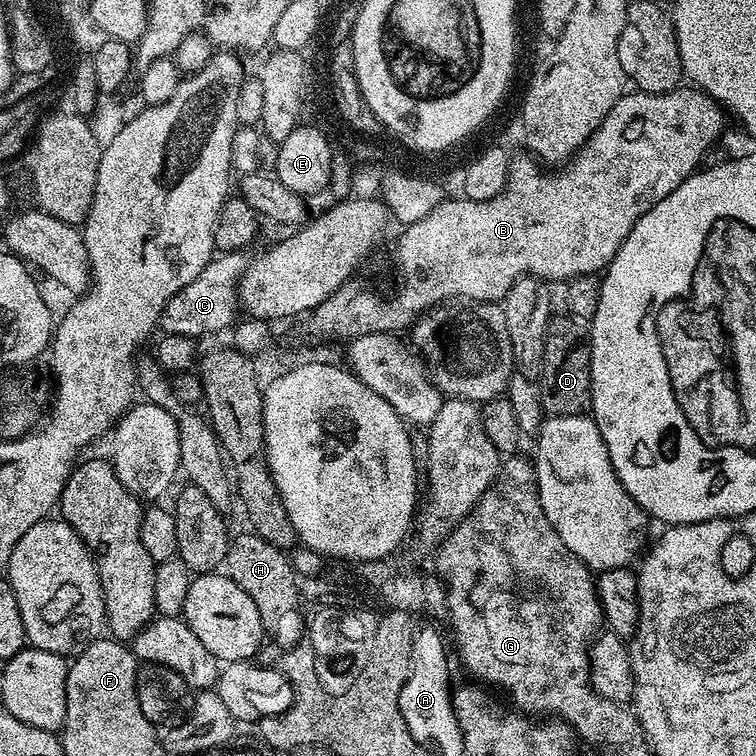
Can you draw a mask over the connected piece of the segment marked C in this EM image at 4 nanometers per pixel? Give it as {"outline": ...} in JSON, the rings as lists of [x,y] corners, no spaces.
{"outline":[[[226,252],[217,255],[204,267],[202,274],[194,278],[194,282],[187,284],[166,306],[160,315],[159,327],[167,334],[201,338],[211,332],[220,332],[238,313],[238,297],[236,286],[240,282],[240,275],[246,267],[244,252]]]}

